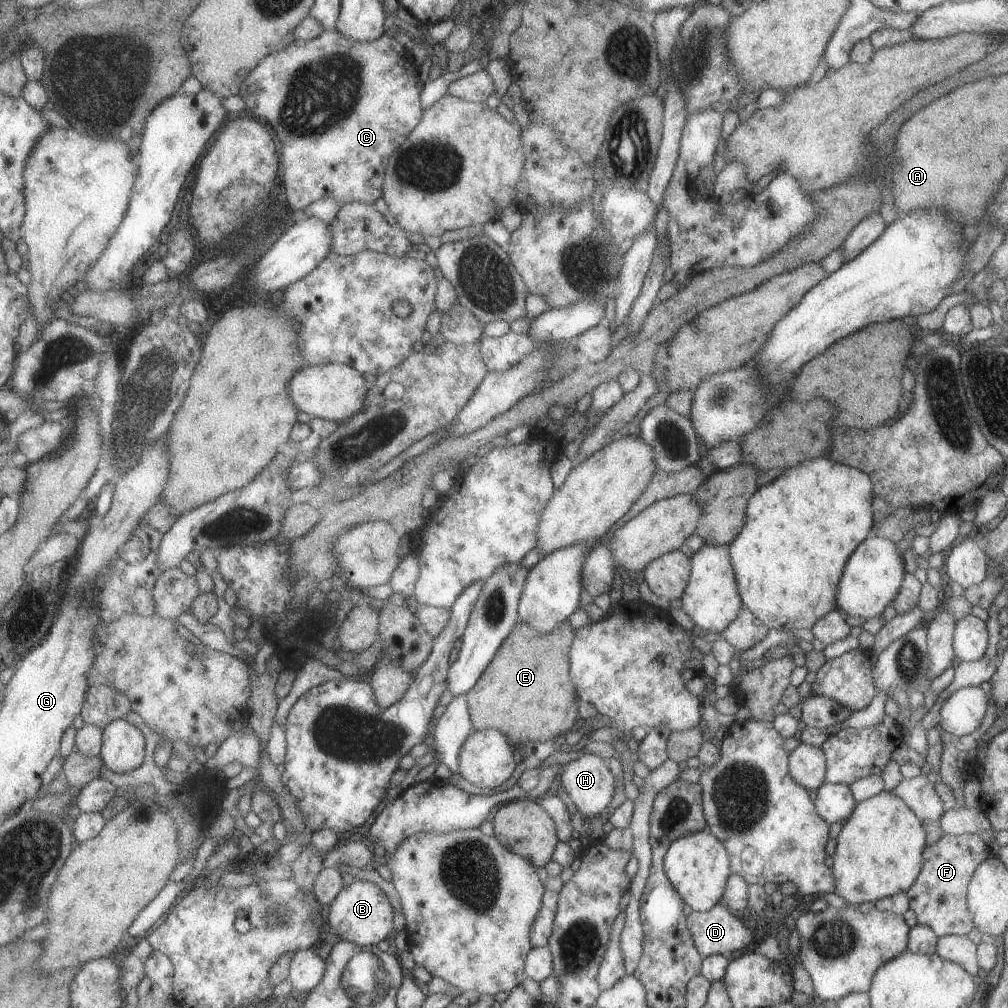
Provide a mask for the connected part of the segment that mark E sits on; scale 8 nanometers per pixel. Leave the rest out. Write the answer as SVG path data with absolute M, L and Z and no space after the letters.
M568 619L562 628L548 634L536 630L532 624L524 620L512 631L498 652L496 660L490 664L486 674L473 689L469 690L470 708L476 730L498 729L517 745L524 746L528 742L552 742L560 736L568 734L576 720L580 718L579 688L572 674L572 648L578 638L578 630L572 628Z

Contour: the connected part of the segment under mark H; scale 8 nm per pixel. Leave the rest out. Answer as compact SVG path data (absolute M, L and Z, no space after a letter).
M579 751L565 758L560 781L584 818L606 809L614 794L614 774L596 754Z

